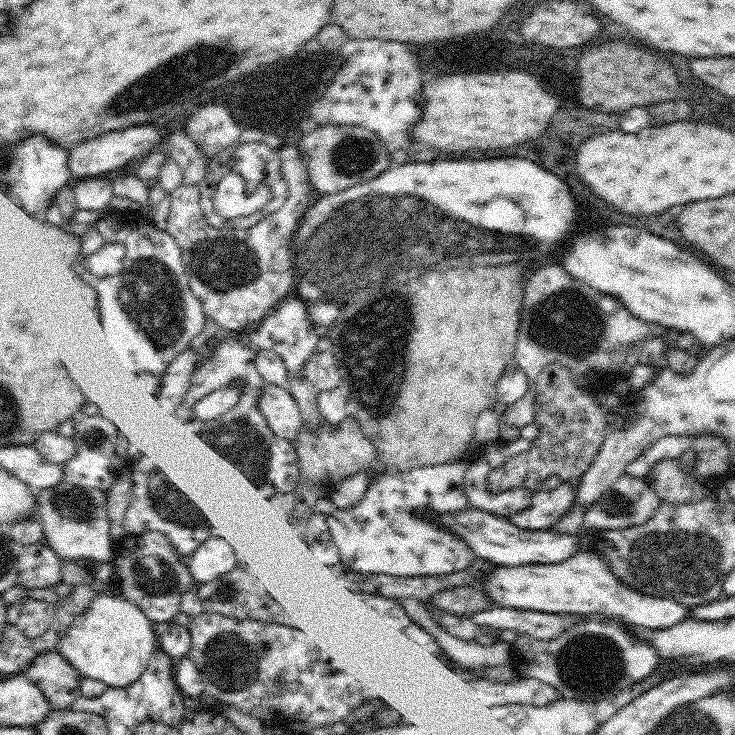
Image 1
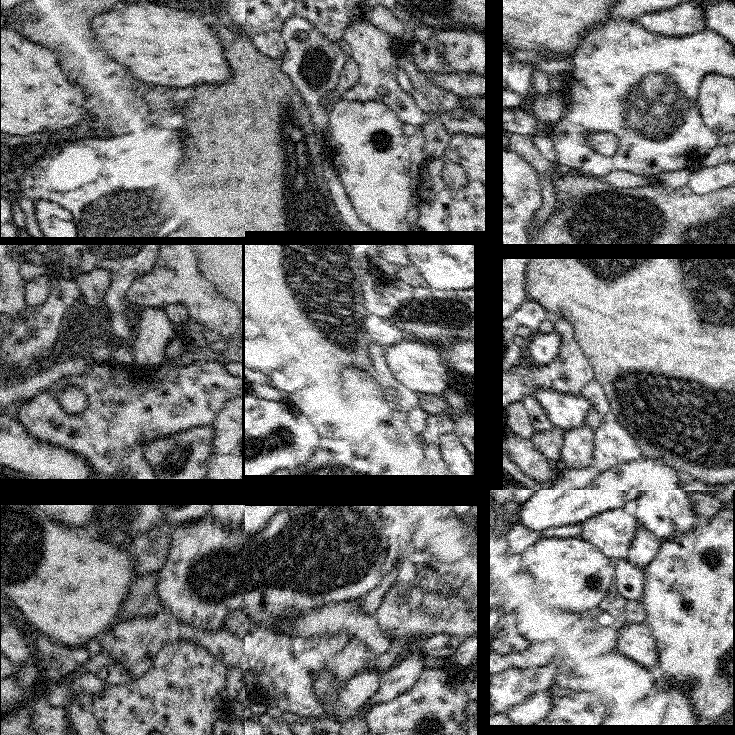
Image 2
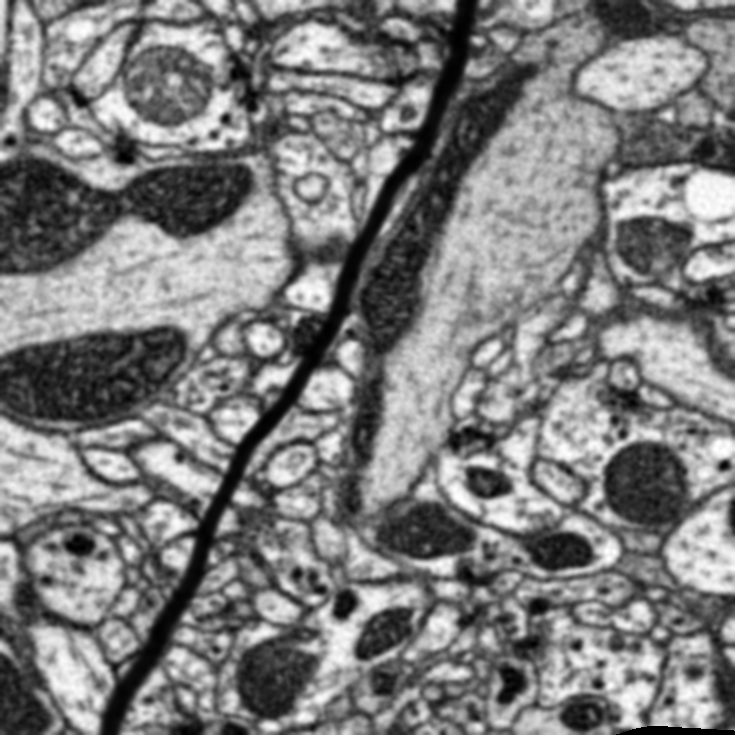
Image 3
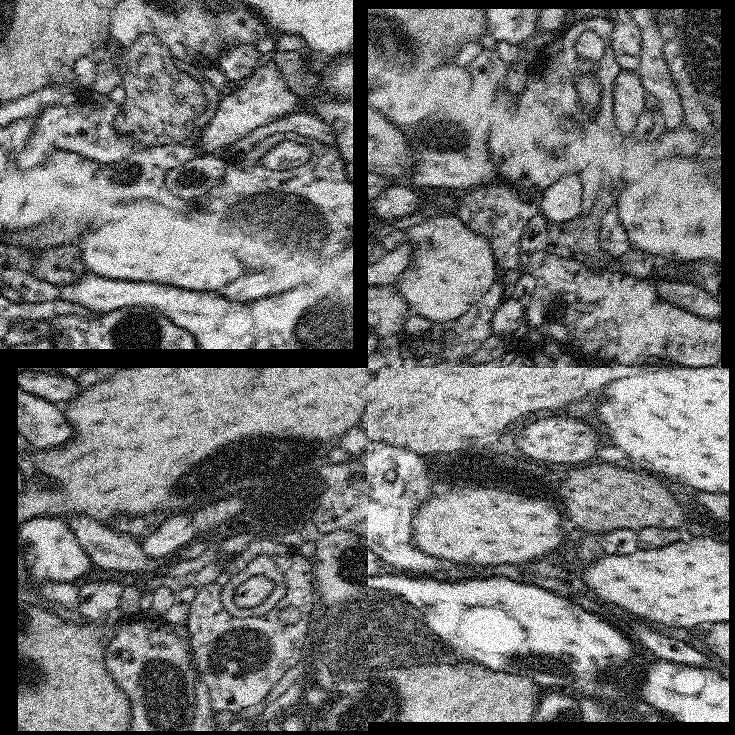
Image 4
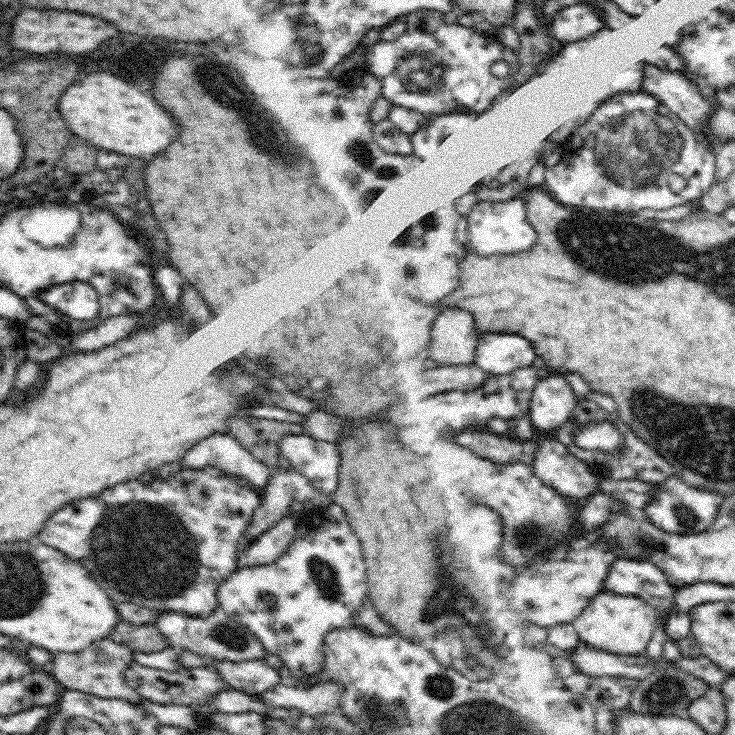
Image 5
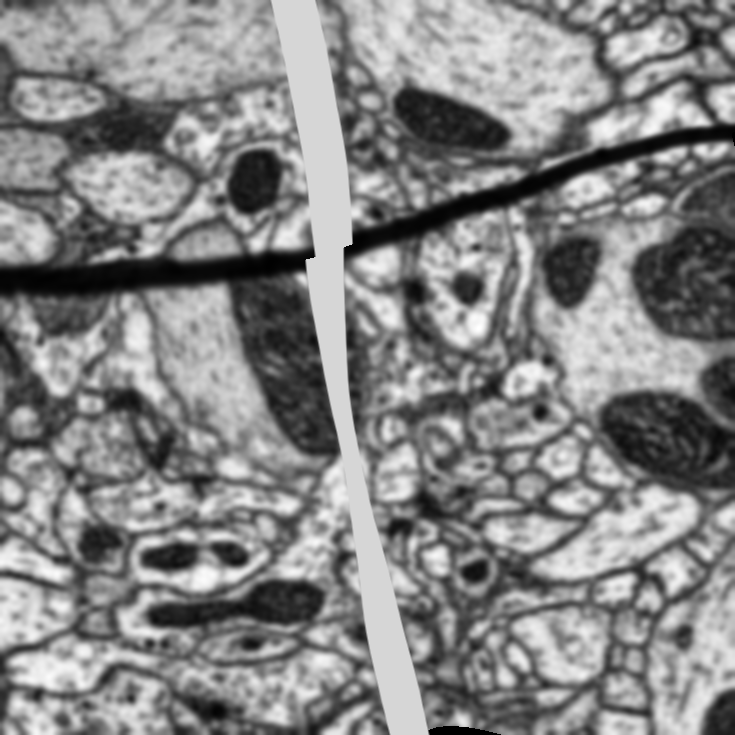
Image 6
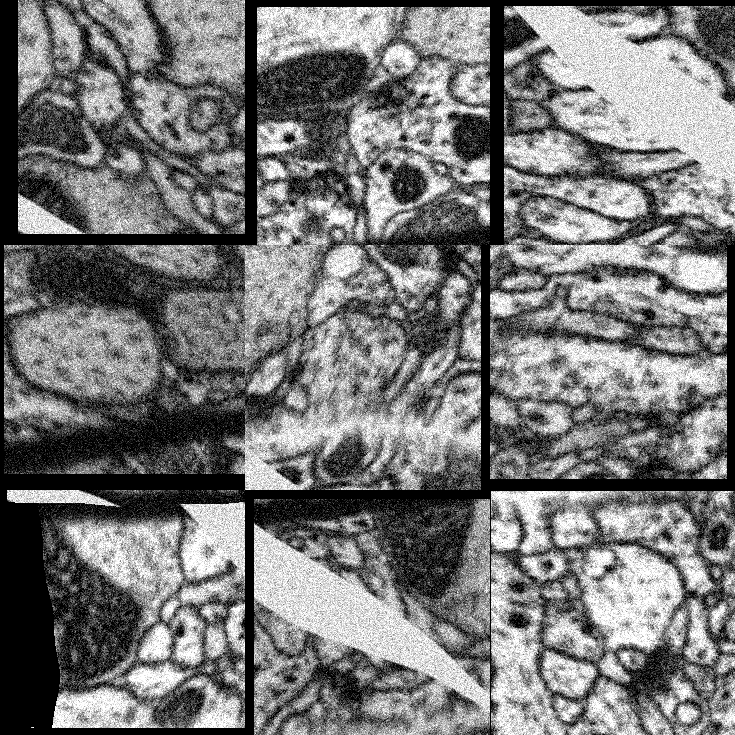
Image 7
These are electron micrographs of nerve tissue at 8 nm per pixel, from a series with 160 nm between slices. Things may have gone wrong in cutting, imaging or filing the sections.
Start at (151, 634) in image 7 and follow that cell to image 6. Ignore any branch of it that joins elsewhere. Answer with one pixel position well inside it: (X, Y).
(600, 470)

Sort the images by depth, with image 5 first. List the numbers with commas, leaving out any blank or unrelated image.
5, 3, 2, 6, 7, 4, 1

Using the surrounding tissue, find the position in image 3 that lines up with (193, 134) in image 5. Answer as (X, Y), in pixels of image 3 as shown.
(584, 84)

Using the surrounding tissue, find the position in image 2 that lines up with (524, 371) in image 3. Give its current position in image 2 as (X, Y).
(229, 344)

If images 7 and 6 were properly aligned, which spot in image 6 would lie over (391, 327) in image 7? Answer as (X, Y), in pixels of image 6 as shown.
(73, 418)

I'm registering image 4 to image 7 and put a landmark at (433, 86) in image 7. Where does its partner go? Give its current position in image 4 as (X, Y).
(376, 467)

